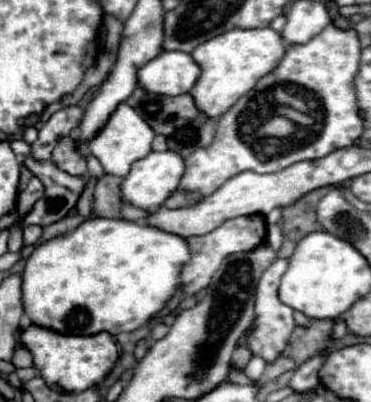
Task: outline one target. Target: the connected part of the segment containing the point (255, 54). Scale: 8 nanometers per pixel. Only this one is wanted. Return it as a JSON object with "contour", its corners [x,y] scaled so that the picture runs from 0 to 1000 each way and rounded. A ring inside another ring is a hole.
{"contour":[[[728,67],[712,72],[625,72],[577,97],[534,112],[512,137],[539,162],[539,192],[512,221],[528,266],[555,281],[555,291],[593,291],[609,281],[658,231],[668,231],[690,201],[722,187],[765,142],[771,117],[760,92]]]}

